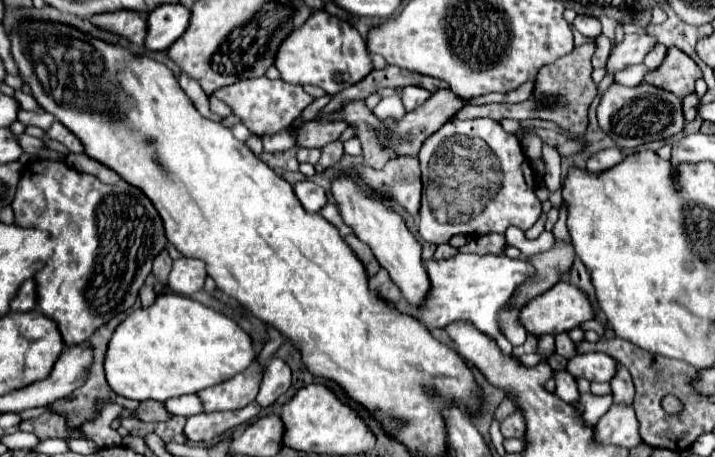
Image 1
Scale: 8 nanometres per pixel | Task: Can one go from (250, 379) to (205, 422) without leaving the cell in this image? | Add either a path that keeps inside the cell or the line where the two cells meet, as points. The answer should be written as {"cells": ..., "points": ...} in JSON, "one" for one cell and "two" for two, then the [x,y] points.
{"cells":"two","points":[[204,412],[213,413],[214,411],[236,411],[236,409],[243,409],[244,407],[246,407],[246,405],[253,403],[255,400]]}

